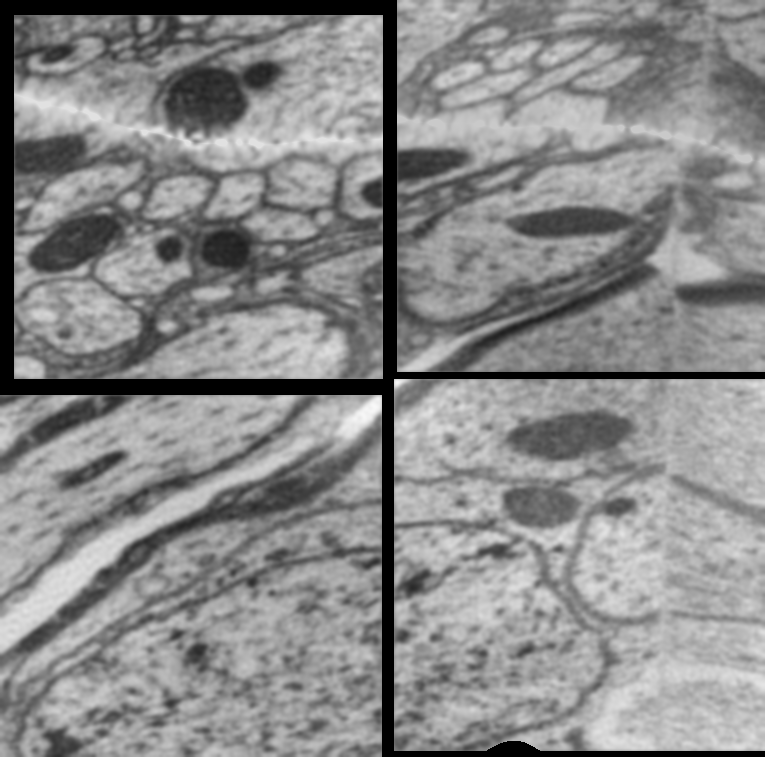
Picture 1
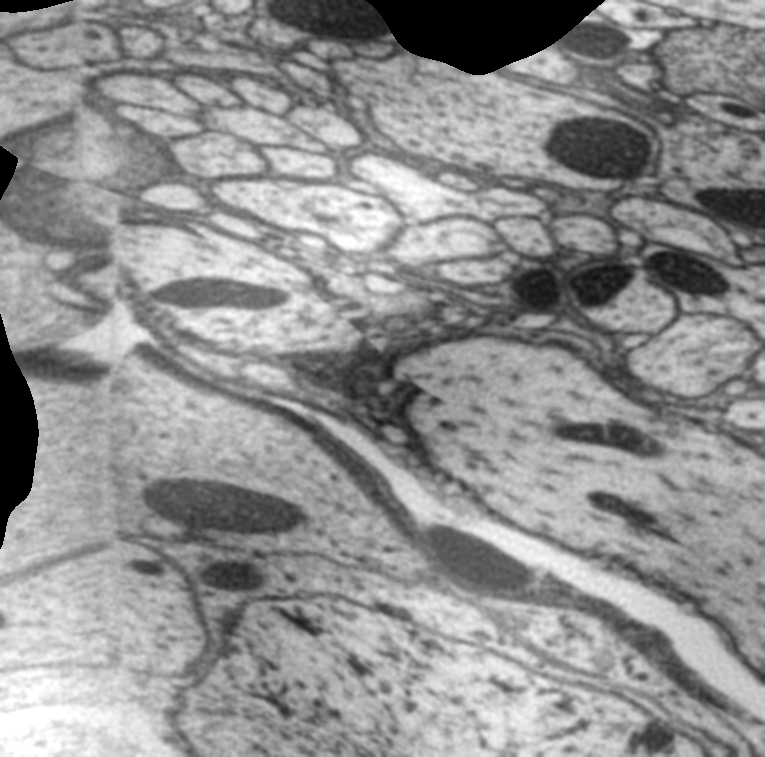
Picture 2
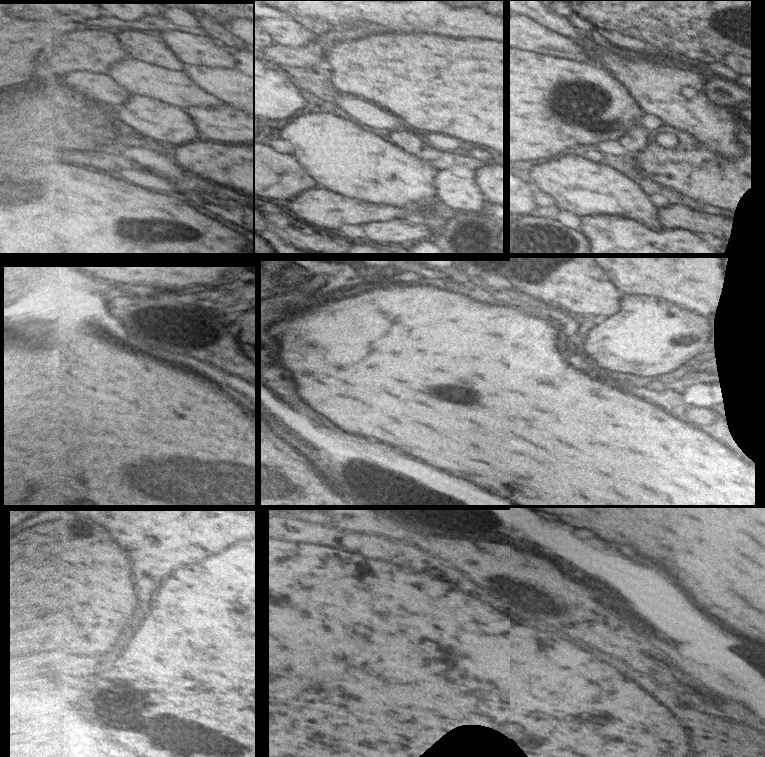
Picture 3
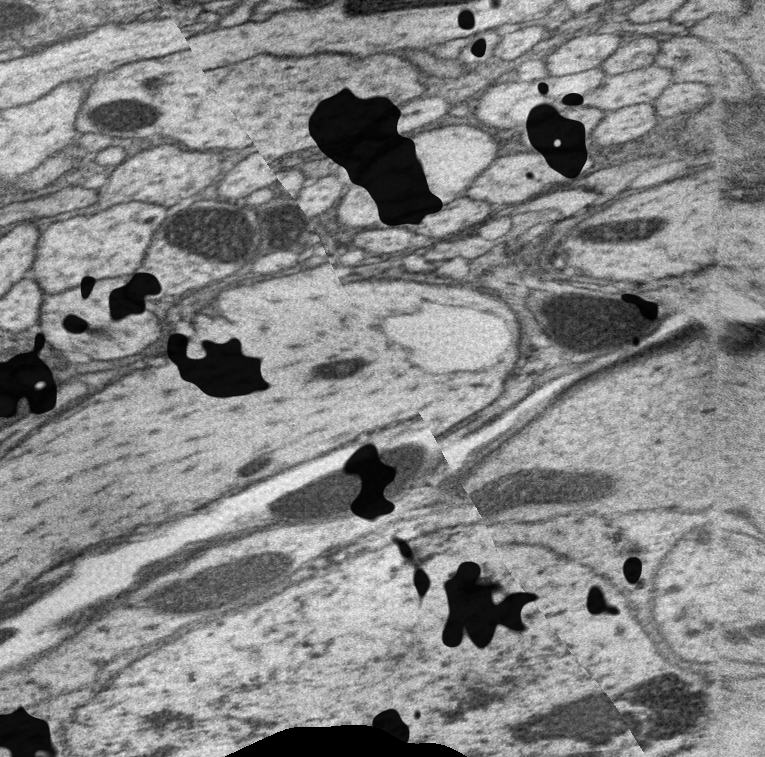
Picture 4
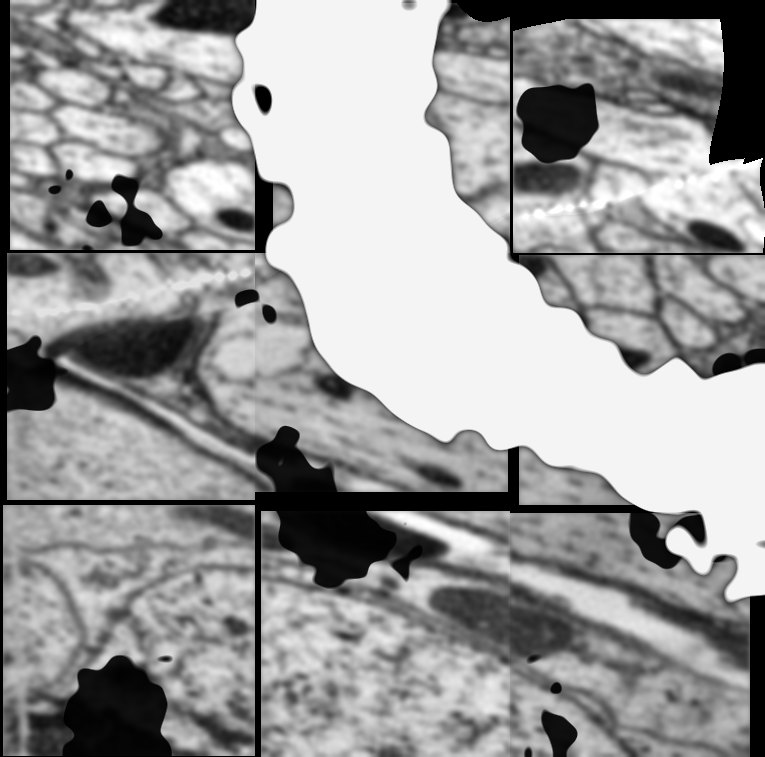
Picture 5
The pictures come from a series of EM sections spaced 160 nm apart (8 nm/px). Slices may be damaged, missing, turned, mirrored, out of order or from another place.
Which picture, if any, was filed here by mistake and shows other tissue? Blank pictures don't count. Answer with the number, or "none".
none

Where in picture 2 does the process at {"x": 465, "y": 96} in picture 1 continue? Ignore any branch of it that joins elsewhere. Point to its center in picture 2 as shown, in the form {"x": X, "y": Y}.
{"x": 265, "y": 129}

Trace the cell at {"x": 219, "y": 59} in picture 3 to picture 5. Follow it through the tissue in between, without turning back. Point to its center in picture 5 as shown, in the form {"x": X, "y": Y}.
{"x": 74, "y": 85}

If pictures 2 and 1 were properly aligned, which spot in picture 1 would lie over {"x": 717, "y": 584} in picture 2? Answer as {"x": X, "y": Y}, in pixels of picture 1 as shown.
{"x": 48, "y": 521}

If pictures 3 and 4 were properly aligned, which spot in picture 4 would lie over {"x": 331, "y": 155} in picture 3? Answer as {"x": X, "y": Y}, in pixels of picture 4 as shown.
{"x": 433, "y": 165}

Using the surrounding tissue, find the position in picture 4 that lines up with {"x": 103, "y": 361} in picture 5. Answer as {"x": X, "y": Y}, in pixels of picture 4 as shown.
{"x": 623, "y": 337}

